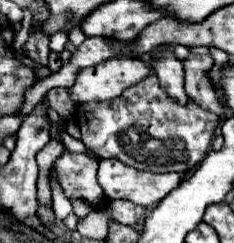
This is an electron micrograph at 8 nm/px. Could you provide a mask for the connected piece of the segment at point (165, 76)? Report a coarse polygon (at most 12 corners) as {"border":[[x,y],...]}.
{"border":[[153,51],[161,89],[187,103],[183,63],[169,51]]}

